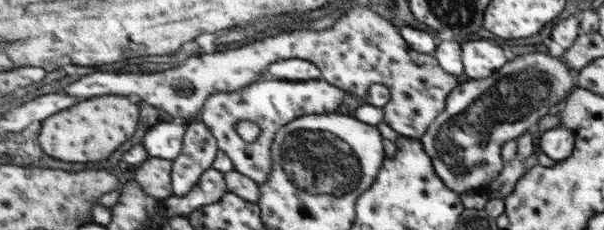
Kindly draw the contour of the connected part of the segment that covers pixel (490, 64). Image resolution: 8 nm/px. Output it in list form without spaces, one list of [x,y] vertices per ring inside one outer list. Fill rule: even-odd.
[[[467,41],[461,45],[463,53],[461,59],[464,65],[465,75],[473,79],[483,79],[495,73],[505,65],[503,49],[497,45],[491,45],[489,41]]]

